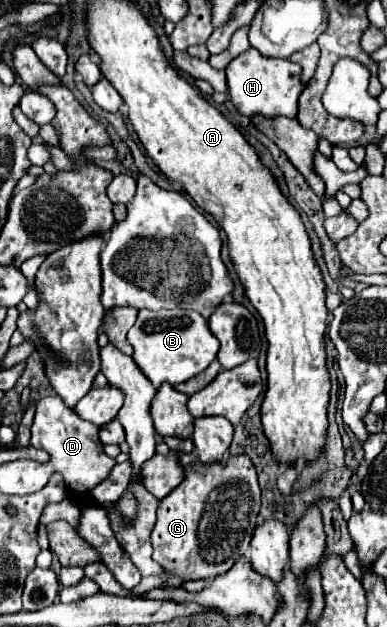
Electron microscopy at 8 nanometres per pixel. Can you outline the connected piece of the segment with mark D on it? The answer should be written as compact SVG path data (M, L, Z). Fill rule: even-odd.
M47 396L47 398L41 398L41 400L37 402L35 420L33 420L33 426L31 426L31 444L33 444L35 448L45 450L45 452L51 456L51 460L47 463L38 463L28 459L21 460L27 460L27 462L29 462L29 468L31 468L33 464L51 464L53 472L61 472L61 476L63 476L63 480L65 480L65 486L67 486L71 498L73 498L79 506L91 506L91 502L93 502L93 490L95 490L103 480L107 480L107 476L111 474L113 466L117 464L113 458L109 458L109 456L103 452L103 444L101 444L101 440L99 440L99 428L97 428L95 424L89 424L89 422L81 420L81 418L75 414L75 410L67 408L67 406L61 402L59 396Z

